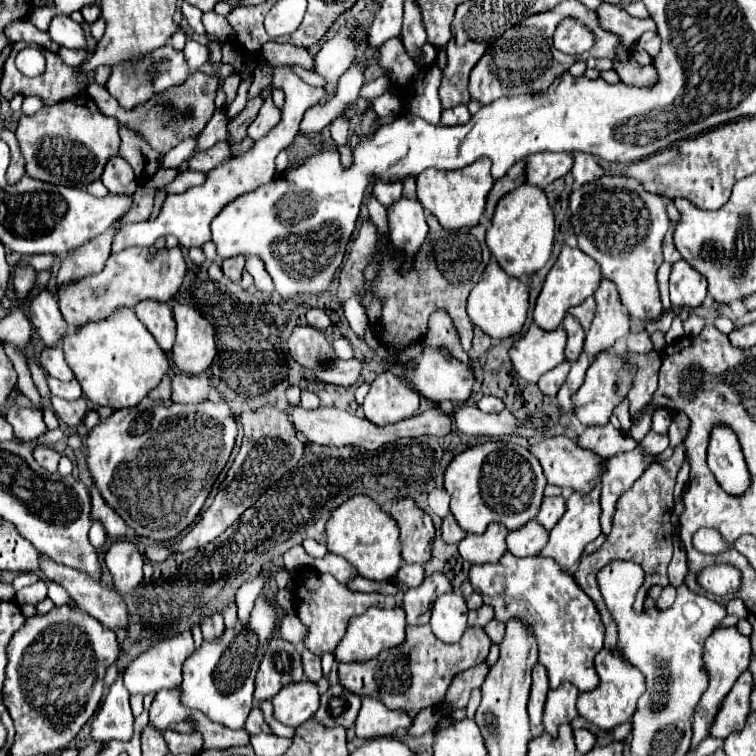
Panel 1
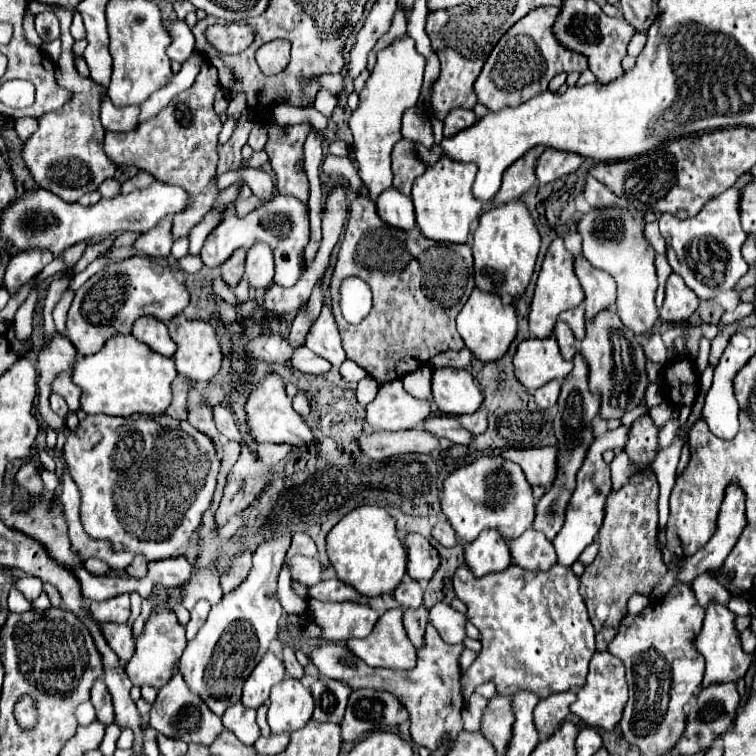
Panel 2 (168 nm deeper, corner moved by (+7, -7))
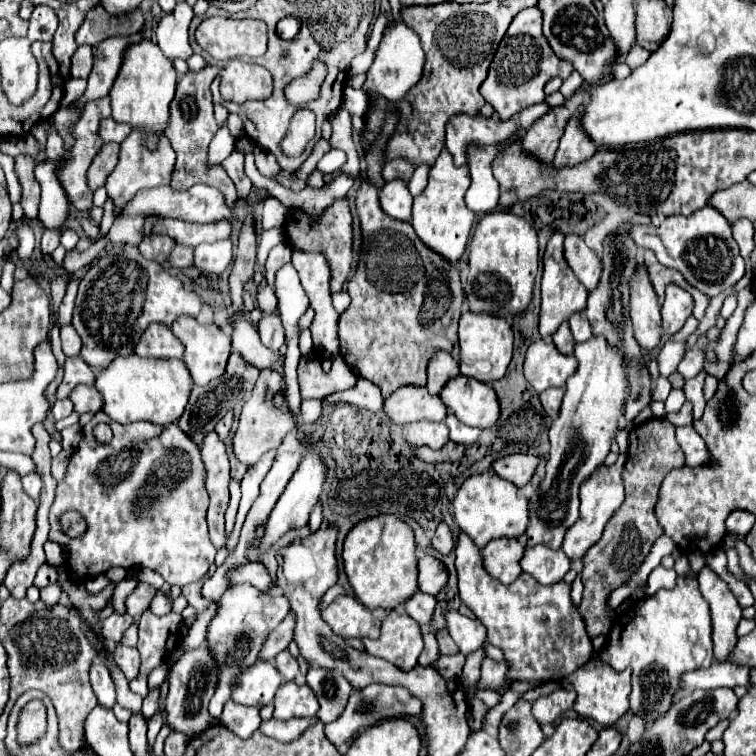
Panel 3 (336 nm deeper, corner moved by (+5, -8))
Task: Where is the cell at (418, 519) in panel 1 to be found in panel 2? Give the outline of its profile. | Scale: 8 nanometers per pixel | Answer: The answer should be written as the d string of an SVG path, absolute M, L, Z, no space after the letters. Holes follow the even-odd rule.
M407 533L403 537L407 553L407 575L415 581L427 581L439 567L437 549L419 533Z

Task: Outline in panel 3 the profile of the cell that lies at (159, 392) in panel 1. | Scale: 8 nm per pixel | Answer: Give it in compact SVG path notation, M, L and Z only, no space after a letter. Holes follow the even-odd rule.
M237 352L231 354L229 364L227 364L225 378L217 378L217 380L209 382L207 388L203 388L203 386L193 386L193 392L191 392L189 404L187 404L185 412L183 412L183 416L179 418L177 426L179 426L185 434L189 434L189 438L193 438L193 442L197 442L197 444L201 446L205 434L213 432L213 428L215 428L217 420L221 418L221 414L225 414L225 412L231 410L237 402L246 400L251 396L259 373L259 369L250 364L245 364L243 358L241 358Z

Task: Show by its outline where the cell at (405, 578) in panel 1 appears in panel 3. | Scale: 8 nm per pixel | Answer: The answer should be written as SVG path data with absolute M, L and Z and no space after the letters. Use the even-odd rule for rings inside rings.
M419 590L411 600L405 602L407 614L409 614L419 626L423 626L423 628L429 626L429 622L431 622L431 618L433 618L433 612L435 612L435 606L437 606L435 596L425 594L425 592L421 592L421 590Z

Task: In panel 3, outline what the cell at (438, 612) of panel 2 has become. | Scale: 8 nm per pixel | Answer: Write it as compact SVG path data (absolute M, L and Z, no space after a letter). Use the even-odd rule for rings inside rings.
M447 612L445 618L447 630L463 654L471 654L485 644L487 632L477 618L467 618L461 616L459 612Z

